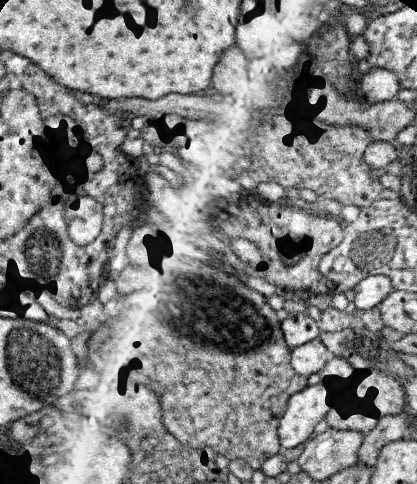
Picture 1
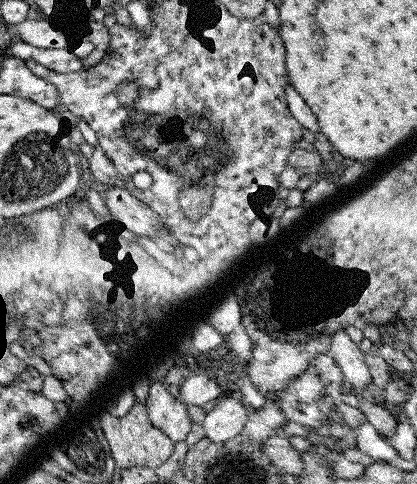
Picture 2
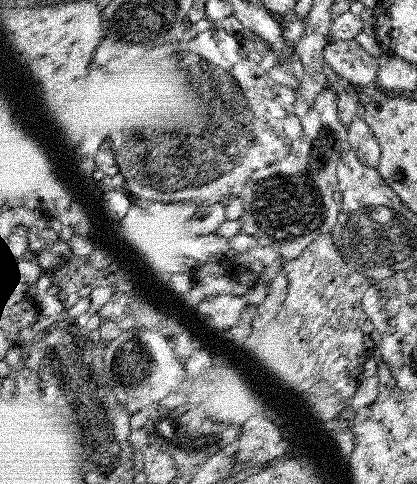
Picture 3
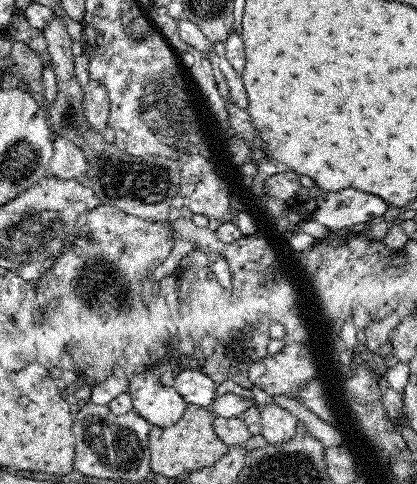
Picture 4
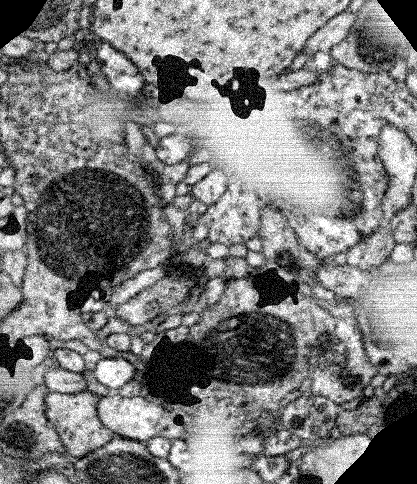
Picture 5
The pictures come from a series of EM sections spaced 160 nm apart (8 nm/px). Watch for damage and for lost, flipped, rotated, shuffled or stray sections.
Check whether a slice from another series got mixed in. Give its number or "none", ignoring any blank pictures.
none

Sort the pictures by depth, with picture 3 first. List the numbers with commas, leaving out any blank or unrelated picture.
3, 4, 5, 2, 1

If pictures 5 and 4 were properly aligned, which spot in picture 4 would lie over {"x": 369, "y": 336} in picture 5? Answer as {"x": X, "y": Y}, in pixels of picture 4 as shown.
{"x": 26, "y": 192}

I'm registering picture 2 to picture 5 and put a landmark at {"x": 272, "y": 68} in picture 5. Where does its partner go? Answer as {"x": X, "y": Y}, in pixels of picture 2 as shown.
{"x": 301, "y": 86}

